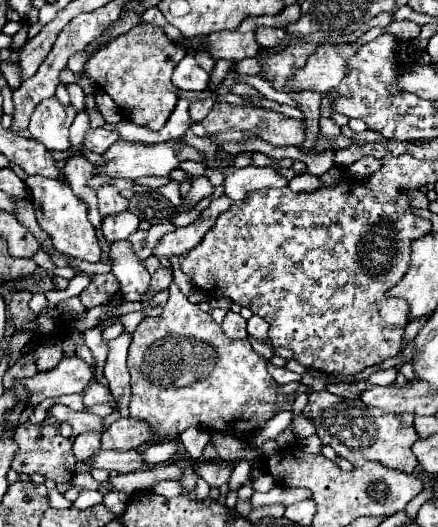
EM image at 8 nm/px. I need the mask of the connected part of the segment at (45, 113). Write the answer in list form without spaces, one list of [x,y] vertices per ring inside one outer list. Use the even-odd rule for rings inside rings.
[[[55,96],[41,102],[29,122],[29,132],[33,138],[49,150],[69,148],[69,126],[73,124],[77,110],[73,104],[61,104]]]

